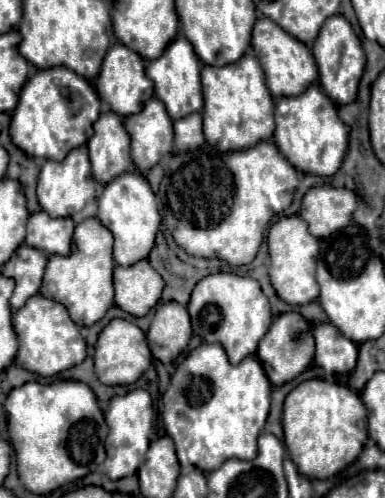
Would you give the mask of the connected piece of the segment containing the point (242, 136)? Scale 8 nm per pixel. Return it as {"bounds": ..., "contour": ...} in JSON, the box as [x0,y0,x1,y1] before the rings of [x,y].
{"bounds":[203,54,275,152],"contour":[[[245,54],[241,60],[229,66],[203,66],[203,132],[207,144],[221,152],[245,150],[245,146],[255,146],[257,142],[271,140],[275,122],[273,122],[273,98],[265,86],[265,74],[261,64],[253,54]]]}

